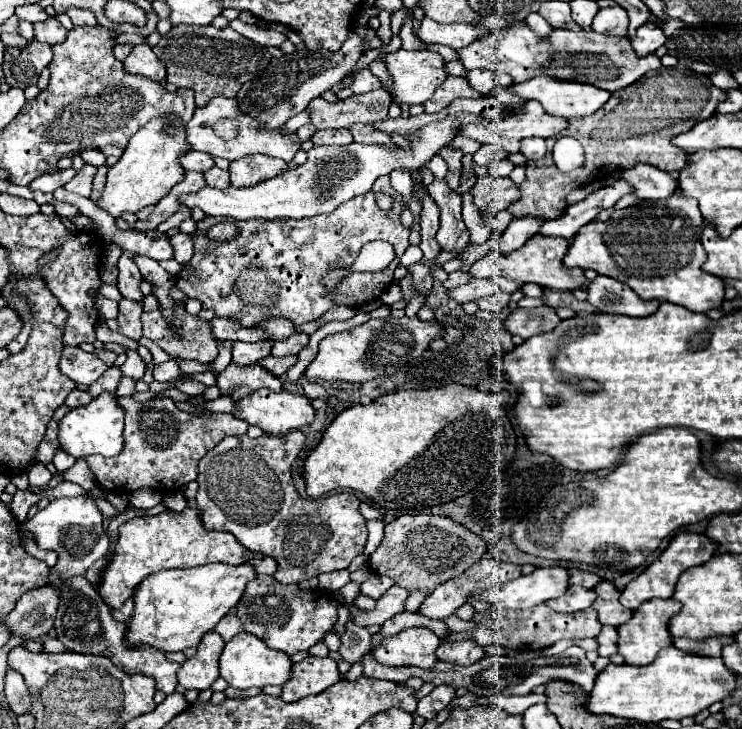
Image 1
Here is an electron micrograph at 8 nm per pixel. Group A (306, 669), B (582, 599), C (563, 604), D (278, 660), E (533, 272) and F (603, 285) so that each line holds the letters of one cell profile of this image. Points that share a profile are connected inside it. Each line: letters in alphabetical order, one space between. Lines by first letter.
A
B C
D
E
F

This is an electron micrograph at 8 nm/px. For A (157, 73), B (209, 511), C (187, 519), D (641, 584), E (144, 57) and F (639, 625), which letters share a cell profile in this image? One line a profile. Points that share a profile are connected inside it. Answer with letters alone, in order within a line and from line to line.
A E
B
C
D
F

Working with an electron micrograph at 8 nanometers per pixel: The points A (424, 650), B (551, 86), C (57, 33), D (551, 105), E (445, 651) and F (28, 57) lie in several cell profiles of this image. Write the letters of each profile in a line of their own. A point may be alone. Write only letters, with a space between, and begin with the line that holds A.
A
B D
C
E
F

